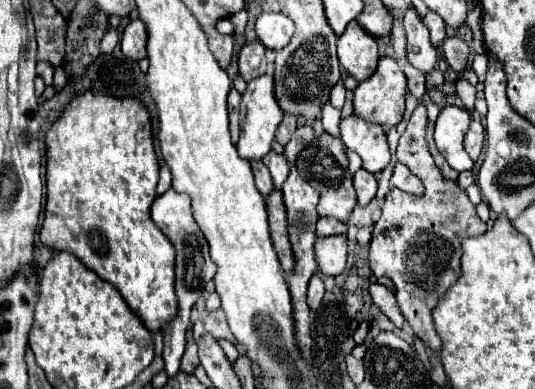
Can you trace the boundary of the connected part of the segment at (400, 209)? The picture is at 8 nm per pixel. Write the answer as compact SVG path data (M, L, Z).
M418 105L412 113L406 131L398 141L396 157L404 163L426 187L422 197L414 197L400 189L392 189L382 205L382 215L374 223L370 241L370 269L376 277L390 277L396 291L400 311L418 339L426 343L432 353L440 353L442 341L434 329L432 311L440 297L458 281L462 275L462 241L476 237L486 231L486 223L476 215L476 207L468 199L466 191L460 189L458 181L446 179L436 167L426 141L426 107Z

